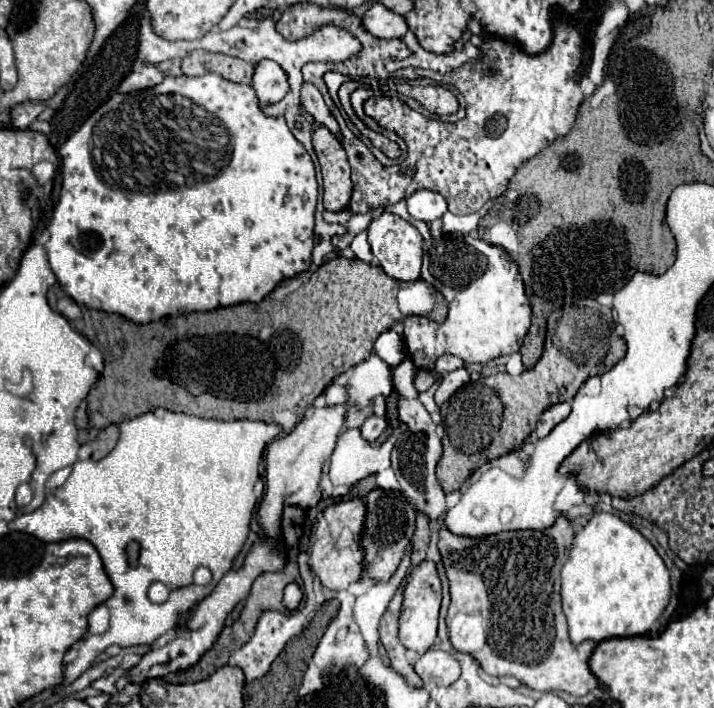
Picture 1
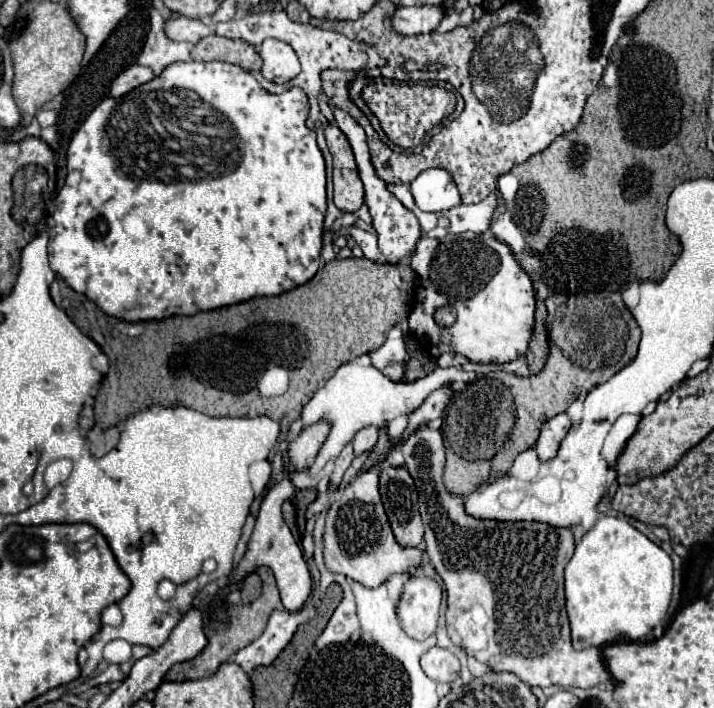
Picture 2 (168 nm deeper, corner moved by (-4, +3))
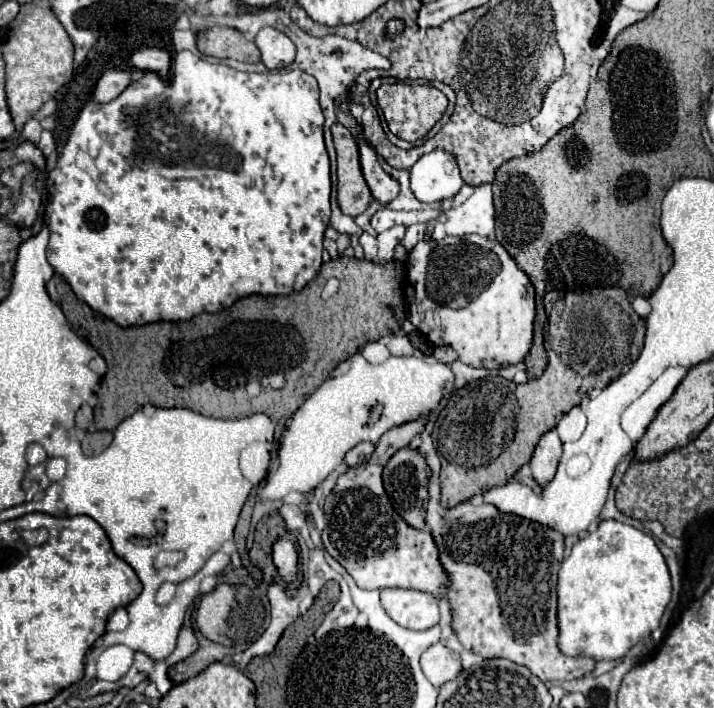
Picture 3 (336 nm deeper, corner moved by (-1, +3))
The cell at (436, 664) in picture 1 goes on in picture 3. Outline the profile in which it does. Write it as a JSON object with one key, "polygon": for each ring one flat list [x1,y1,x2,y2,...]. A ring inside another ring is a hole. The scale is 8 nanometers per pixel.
{"polygon":[[442,642,430,646,422,658,422,672,426,674,426,678,440,688,442,684,454,680,460,672,462,672,462,664,460,664,460,654,450,650,448,646,444,646]]}

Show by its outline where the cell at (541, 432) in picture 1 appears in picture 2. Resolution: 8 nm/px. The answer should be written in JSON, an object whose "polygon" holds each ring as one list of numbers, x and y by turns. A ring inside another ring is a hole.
{"polygon":[[565,412,553,416,551,420,547,420,543,424,543,430,541,430,539,440,535,444,537,454,539,454,541,460,551,460,557,454,559,442,565,438,569,426,571,426,571,420,569,420,569,416]]}

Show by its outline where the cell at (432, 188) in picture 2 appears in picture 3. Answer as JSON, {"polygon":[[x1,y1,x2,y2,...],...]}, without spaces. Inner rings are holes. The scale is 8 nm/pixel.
{"polygon":[[442,148,420,156,410,168,410,188,414,196,426,204,456,196,462,184,464,180,460,176,456,158]]}

